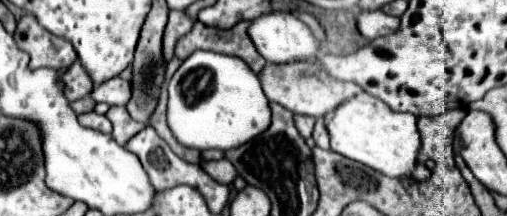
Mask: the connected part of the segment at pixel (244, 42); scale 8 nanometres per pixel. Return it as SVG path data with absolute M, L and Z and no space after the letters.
M196 21L194 29L176 43L176 55L180 59L186 59L198 49L236 55L242 61L246 61L256 75L260 75L266 61L264 57L260 57L260 53L252 45L252 39L248 37L248 25L250 21L240 21L230 29L216 29Z

